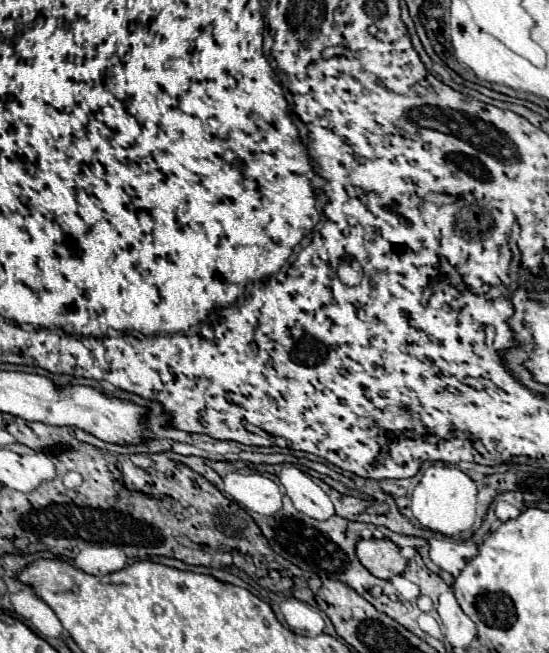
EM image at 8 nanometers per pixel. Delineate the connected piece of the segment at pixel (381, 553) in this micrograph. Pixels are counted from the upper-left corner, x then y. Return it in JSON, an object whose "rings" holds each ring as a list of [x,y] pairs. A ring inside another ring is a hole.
{"rings":[[[360,540],[356,546],[358,560],[370,570],[374,576],[382,580],[390,580],[404,572],[406,558],[400,554],[400,548],[390,540]]]}

